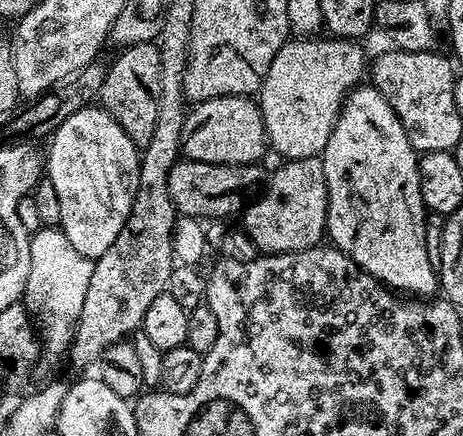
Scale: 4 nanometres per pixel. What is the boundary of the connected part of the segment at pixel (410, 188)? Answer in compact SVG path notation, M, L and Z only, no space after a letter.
M361 82L345 95L322 159L328 191L327 239L345 252L363 272L369 272L391 289L406 288L410 294L437 291L438 276L434 271L433 257L432 260L428 257L428 240L424 237L426 209L420 193L418 153L408 141L398 114L394 114L382 93L371 83Z

